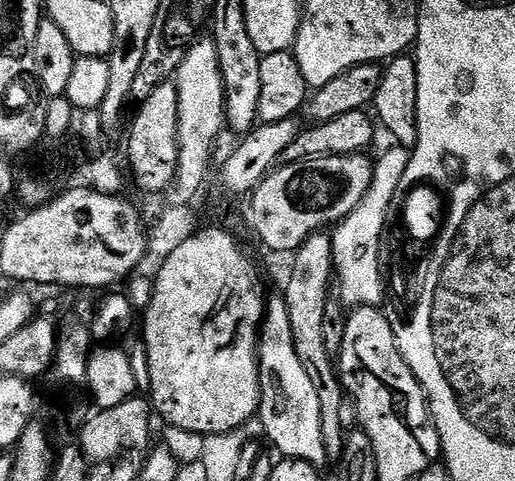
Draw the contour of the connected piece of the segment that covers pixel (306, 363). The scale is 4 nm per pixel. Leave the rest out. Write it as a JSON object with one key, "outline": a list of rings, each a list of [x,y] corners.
{"outline":[[[319,231],[295,249],[294,262],[290,265],[290,278],[286,281],[284,296],[288,303],[288,315],[292,319],[292,343],[296,343],[296,356],[300,358],[300,367],[312,379],[312,388],[320,399],[322,416],[322,434],[326,448],[327,462],[339,460],[345,447],[346,438],[342,431],[342,401],[344,390],[338,379],[335,358],[324,343],[324,311],[328,299],[332,296],[332,278],[334,277],[334,238],[329,232]]]}

